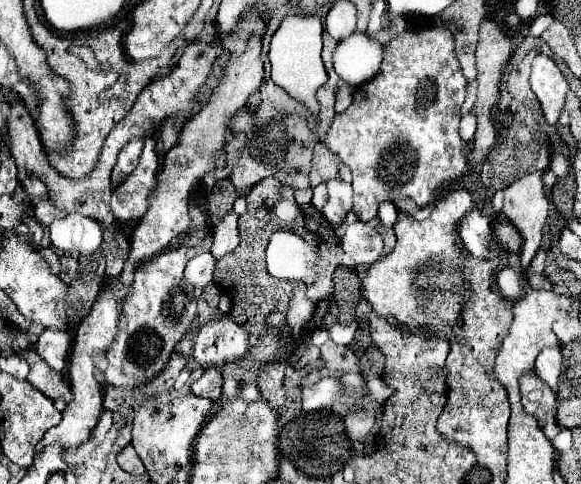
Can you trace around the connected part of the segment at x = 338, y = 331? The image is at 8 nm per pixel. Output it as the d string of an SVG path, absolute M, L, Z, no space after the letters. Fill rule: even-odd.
M351 322L351 324L333 324L329 332L337 344L349 344L353 340L355 330L357 330L357 322Z

